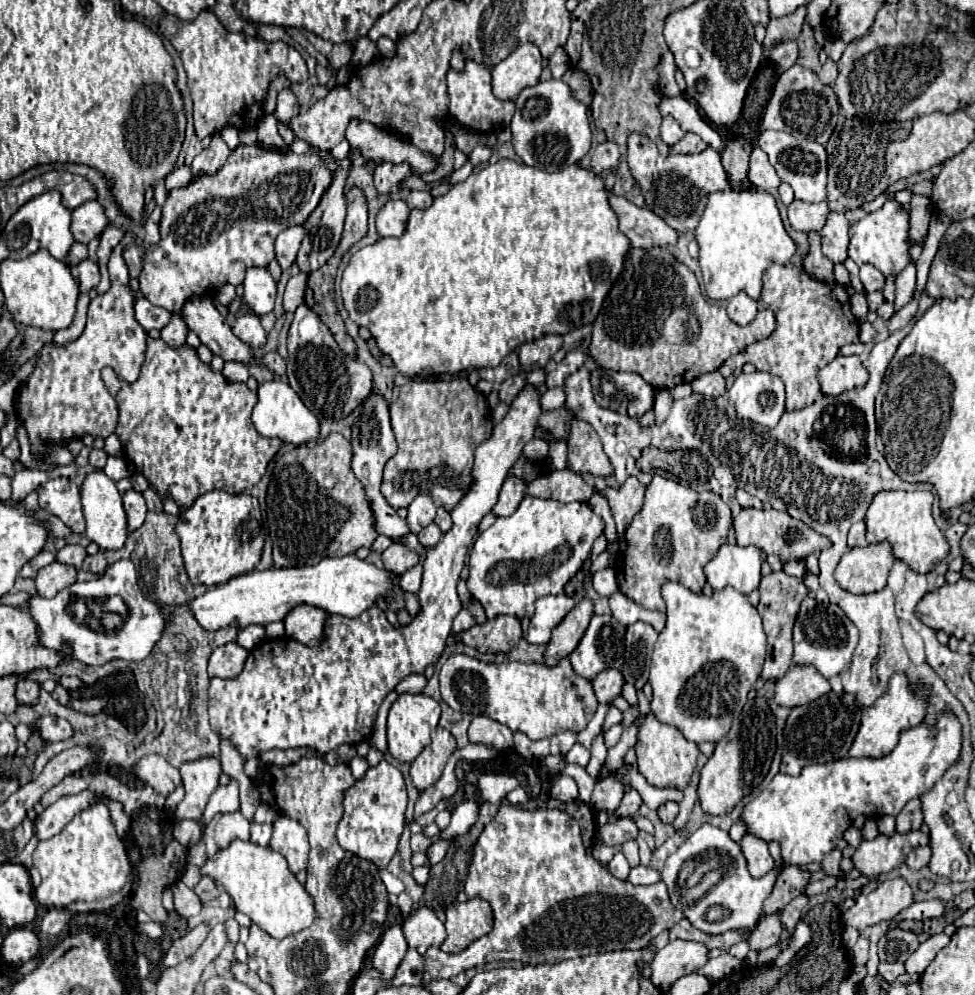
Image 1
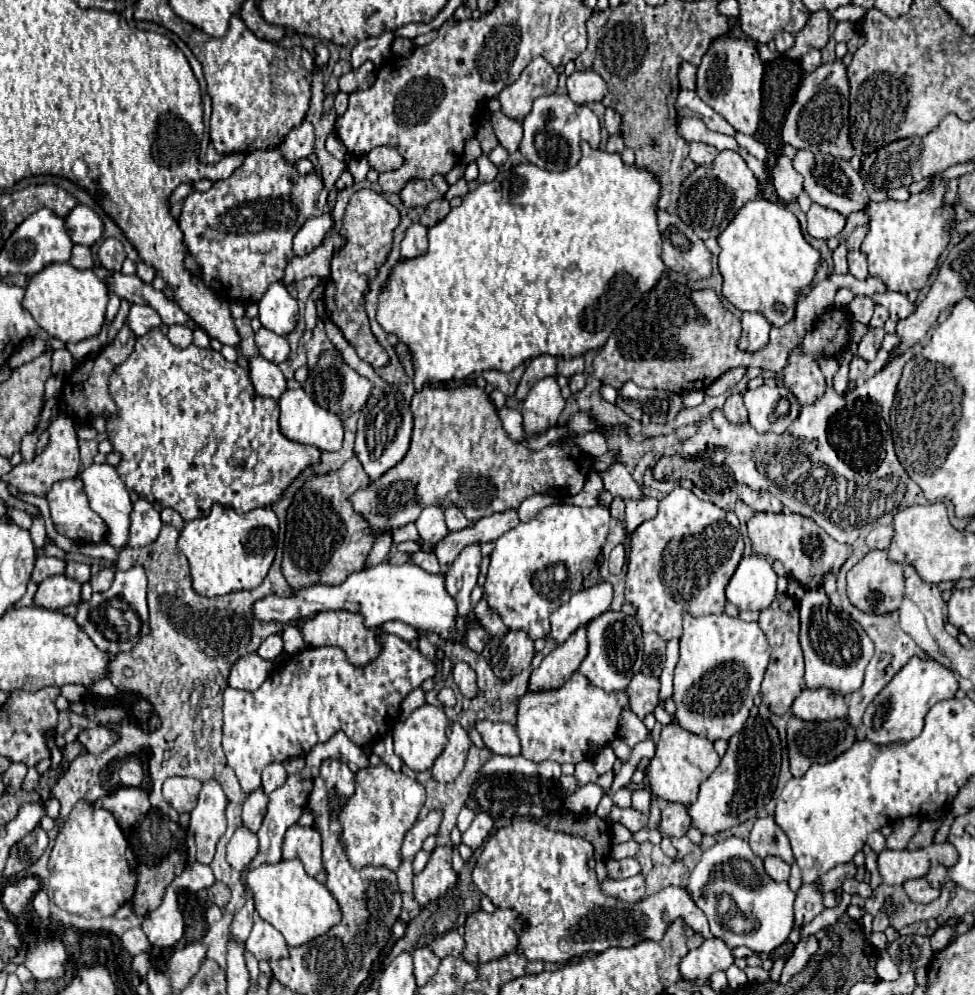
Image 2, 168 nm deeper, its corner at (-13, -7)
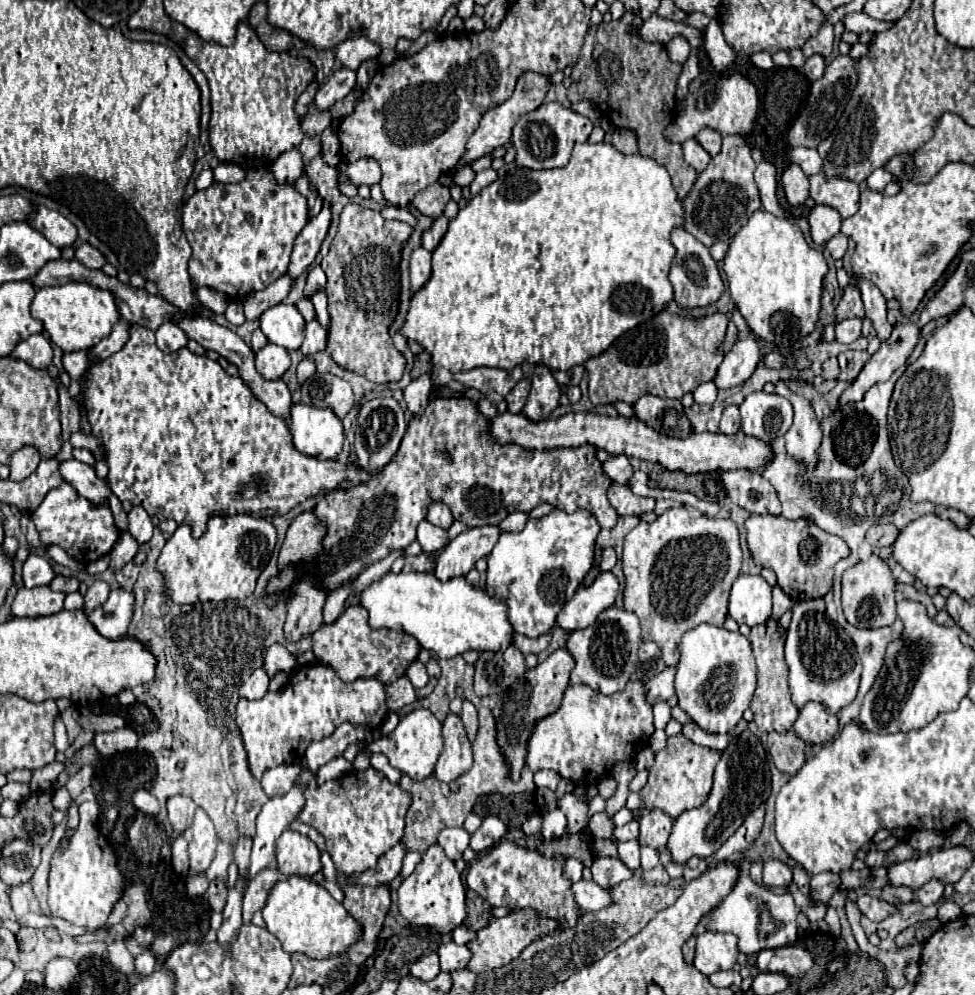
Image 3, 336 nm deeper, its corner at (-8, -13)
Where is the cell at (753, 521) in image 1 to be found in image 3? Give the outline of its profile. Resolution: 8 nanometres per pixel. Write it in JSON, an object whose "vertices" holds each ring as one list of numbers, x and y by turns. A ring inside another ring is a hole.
{"vertices":[[751,515,745,521,747,547,759,567,771,567,777,573,777,585,793,601,823,597,833,585,833,567,849,555,849,547,841,537,829,535,807,519,789,521,775,515]]}

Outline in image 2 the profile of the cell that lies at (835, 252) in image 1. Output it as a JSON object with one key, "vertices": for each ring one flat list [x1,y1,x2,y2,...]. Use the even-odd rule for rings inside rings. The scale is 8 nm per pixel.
{"vertices":[[850,251,848,265,850,265,850,273,856,279,868,279,868,265,866,265,866,257,862,251]]}

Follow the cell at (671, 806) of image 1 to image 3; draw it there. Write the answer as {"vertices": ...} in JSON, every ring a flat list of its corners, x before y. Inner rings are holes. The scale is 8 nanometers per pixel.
{"vertices":[[649,811,641,817,639,825,641,825,639,843,649,845,653,849,663,849,671,835,673,819,663,811]]}

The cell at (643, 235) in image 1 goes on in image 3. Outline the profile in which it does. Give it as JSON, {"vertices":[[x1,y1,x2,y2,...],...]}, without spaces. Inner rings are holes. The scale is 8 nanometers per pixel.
{"vertices":[[675,227,675,231,671,231,671,243,677,249,675,259,671,263,671,273,669,273,669,281,675,291,675,301,681,307,705,307,717,301,719,295,723,293,723,281,721,281,717,263,709,255,709,249,681,227]]}

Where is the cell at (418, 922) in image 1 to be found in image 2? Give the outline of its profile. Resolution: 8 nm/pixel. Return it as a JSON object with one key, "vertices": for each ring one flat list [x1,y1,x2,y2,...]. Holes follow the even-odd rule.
{"vertices":[[448,931,446,935,442,935,442,937,436,937,430,945,428,945,438,957,448,957,448,955,452,955,452,957,462,957,462,951,464,951,464,947,466,947,466,941,464,941,464,937,458,933,458,931]]}

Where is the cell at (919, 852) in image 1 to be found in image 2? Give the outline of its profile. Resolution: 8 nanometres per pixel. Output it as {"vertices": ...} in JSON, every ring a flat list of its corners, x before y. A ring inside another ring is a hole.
{"vertices":[[934,865,930,871,928,871,928,875,926,875,926,881,932,885,932,887,942,887,944,885,944,881,946,881,946,867,944,865]]}

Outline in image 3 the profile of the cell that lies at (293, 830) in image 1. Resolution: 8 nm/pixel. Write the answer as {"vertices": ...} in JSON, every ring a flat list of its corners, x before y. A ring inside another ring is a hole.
{"vertices":[[283,831,277,839,277,867,283,875,311,877,321,869,317,845,297,831]]}

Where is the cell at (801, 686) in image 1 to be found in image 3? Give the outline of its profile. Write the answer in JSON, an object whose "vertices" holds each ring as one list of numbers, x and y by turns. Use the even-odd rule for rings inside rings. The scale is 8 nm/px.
{"vertices":[[807,703,805,707,801,707,799,717,793,725,793,731,813,745,827,743,829,739,833,739,837,729,839,729,837,715,829,713,821,703]]}

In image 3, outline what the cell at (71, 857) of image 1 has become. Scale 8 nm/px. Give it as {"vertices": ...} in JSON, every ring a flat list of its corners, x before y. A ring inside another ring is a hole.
{"vertices":[[85,801,79,807,77,829,59,841,51,857,49,871,51,917,61,917,79,927,101,927,125,889,125,879,117,867,117,857,111,851,107,837,101,835,97,819,99,819,97,801]]}

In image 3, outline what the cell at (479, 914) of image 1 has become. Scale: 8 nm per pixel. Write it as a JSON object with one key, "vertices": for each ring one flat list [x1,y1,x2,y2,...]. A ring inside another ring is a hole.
{"vertices":[[527,909,525,911,513,911,513,913,509,913,509,915,501,917,501,919,493,919,493,921,489,921,489,925,479,929,475,933,475,937,467,943,467,947,473,953,467,969,471,973,483,973,483,971,491,971,491,969,497,969,501,965,511,963,537,937,541,939,541,937,553,933,555,925,557,923,553,919,541,919,541,917,535,915,535,911,527,911]]}

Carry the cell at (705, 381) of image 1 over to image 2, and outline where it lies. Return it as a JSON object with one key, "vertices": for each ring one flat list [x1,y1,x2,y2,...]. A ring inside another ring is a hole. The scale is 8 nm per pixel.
{"vertices":[[732,393,726,403,724,403,724,415,730,423,734,425,742,425,744,421,748,421,748,413,746,413,746,407,742,403,742,395,740,393]]}

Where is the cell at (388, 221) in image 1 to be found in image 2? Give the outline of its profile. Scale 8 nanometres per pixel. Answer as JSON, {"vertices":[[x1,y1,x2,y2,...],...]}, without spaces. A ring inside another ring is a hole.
{"vertices":[[414,223,408,227,406,237,402,241,402,259,414,259,426,253,428,249,428,237,426,237,426,227,420,223]]}

